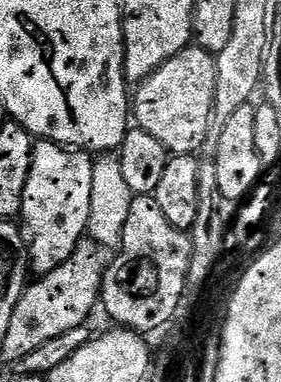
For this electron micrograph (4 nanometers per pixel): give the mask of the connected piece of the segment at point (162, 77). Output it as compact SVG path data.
M190 44L139 83L131 98L131 114L143 132L151 132L170 155L196 155L205 145L209 121L213 119L217 60Z

